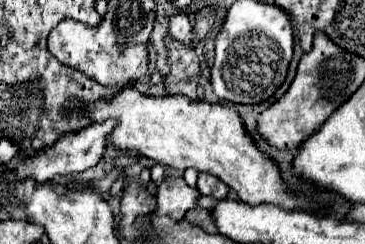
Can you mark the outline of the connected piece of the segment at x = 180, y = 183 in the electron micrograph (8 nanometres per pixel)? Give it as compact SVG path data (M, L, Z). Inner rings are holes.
M163 179L155 193L155 211L153 215L167 215L173 221L181 221L185 211L195 207L199 191L189 187L185 179Z

